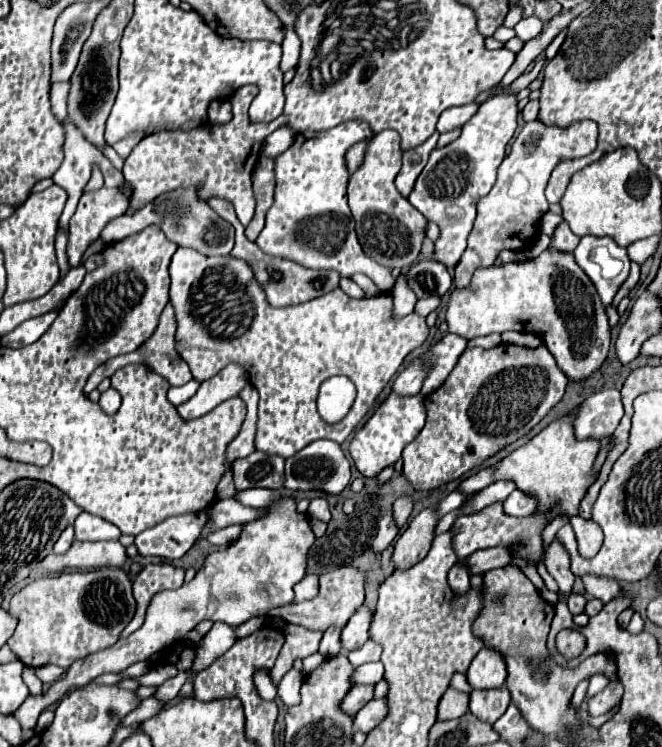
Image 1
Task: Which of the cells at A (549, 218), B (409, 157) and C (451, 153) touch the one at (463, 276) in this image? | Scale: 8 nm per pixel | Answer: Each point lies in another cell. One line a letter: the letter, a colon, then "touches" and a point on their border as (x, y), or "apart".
A: touches (540, 220)
B: apart
C: touches (476, 211)

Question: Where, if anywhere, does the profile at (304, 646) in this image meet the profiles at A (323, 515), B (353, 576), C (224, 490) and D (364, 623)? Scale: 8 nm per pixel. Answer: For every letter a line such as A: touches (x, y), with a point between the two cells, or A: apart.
A: apart
B: touches (304, 626)
C: apart
D: apart

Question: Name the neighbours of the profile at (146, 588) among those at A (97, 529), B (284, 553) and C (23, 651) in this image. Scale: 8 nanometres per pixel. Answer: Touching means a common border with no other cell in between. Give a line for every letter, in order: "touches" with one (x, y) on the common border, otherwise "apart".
A: apart
B: touches (149, 606)
C: touches (134, 611)

